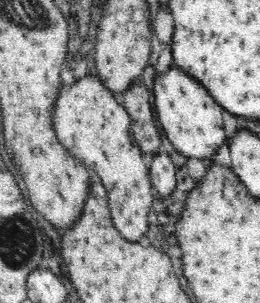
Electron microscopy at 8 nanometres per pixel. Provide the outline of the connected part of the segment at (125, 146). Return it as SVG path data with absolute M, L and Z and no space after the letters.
M89 73L86 76L79 77L73 85L63 85L59 91L59 99L55 101L55 133L59 143L71 151L73 157L77 157L85 167L93 169L99 179L103 181L108 193L108 204L113 217L113 224L117 231L129 241L139 241L147 233L150 233L149 224L153 218L153 186L150 180L149 168L143 162L143 155L136 139L132 134L131 118L123 105L119 104L113 92L105 87L105 84L98 78Z

